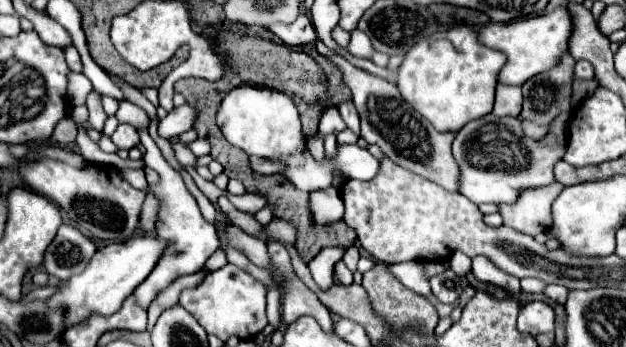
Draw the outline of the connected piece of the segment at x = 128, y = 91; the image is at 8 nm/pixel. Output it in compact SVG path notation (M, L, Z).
M121 84L119 86L121 90L123 90L123 94L125 94L125 98L129 100L129 102L133 102L133 104L137 104L137 106L141 106L149 116L153 116L153 118L157 118L155 116L155 106L137 90L137 88L133 88L131 84Z

